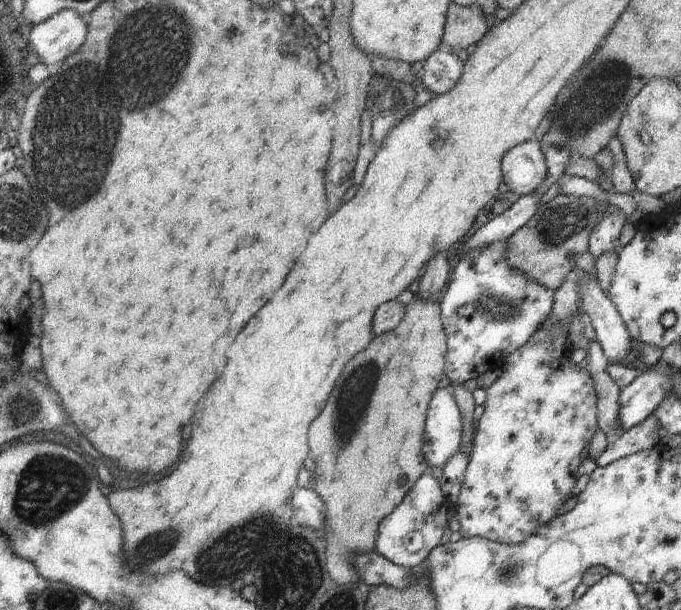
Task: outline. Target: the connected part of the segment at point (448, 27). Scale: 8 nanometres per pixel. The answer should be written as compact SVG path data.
M452 2L447 12L442 44L454 50L455 54L463 54L468 46L480 42L487 29L488 21L480 7L458 6Z

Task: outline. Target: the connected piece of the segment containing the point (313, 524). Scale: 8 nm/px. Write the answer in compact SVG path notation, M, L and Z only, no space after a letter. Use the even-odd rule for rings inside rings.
M298 484L296 488L292 490L292 510L294 510L294 517L296 522L300 522L302 526L308 526L308 528L314 528L320 538L324 538L324 520L326 520L325 506L322 506L320 498L316 496L314 490L308 490L302 488Z

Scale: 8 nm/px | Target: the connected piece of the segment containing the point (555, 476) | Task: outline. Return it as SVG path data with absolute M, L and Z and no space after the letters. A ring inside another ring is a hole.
M550 317L546 318L538 330L530 337L530 340L519 346L508 356L506 364L501 370L498 379L486 390L486 401L483 403L484 412L478 421L474 440L472 440L472 454L466 467L464 475L464 484L460 490L460 496L456 504L456 513L460 521L460 534L463 538L485 538L501 545L520 546L528 536L536 532L538 526L544 526L558 516L558 511L562 504L572 498L572 488L578 478L576 474L582 464L585 453L588 449L594 433L599 429L597 419L597 400L596 391L594 390L594 381L587 369L582 369L573 361L569 360L572 351L572 343L568 335L562 332L562 326L558 322L552 322Z

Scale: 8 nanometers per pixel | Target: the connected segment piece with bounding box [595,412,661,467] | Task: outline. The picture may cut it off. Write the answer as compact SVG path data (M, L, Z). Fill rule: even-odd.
M652 412L644 422L624 431L616 442L607 446L595 463L598 467L604 467L622 457L661 447L660 429L660 424Z

